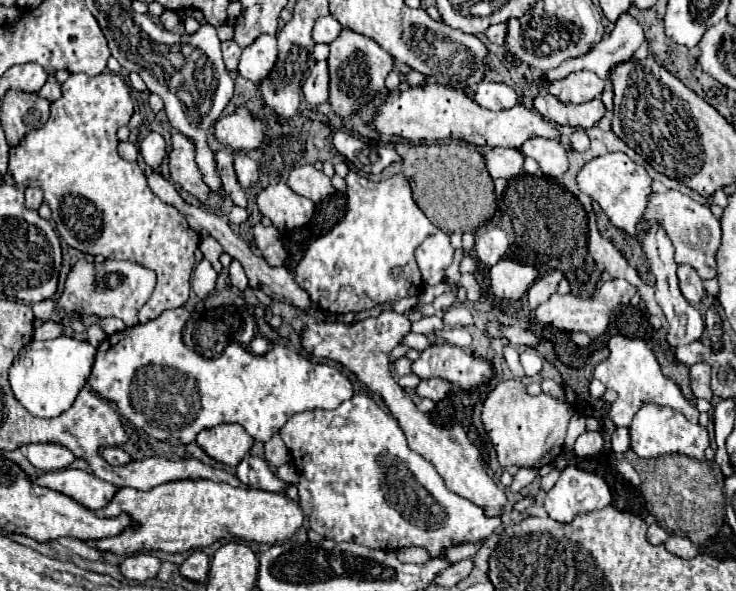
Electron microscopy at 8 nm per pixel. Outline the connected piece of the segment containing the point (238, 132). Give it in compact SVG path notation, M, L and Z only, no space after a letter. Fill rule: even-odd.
M240 108L230 116L222 116L214 128L220 144L234 150L254 150L262 146L266 130L264 122L254 118L246 108Z

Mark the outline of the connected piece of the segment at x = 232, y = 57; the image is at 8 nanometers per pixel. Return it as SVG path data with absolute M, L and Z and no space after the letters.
M230 40L230 42L222 42L222 56L224 56L224 64L228 70L238 70L238 60L240 60L240 54L242 54L242 48Z

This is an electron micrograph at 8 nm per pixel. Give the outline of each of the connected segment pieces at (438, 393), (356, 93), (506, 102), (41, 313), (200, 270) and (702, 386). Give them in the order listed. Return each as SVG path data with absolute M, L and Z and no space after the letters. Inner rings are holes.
M430 378L430 380L420 380L420 384L416 386L416 394L420 398L430 398L434 402L442 400L450 390L450 384L446 380L440 378Z
M344 28L340 36L330 44L330 104L338 116L354 114L362 104L372 100L384 90L384 78L394 66L394 58L384 52L374 40Z
M482 80L474 94L472 94L472 100L482 106L482 108L488 108L488 110L506 110L514 104L518 104L518 94L506 86L506 84L498 84L498 82L488 82L488 80Z
M46 300L46 302L36 302L32 306L34 310L34 318L42 320L42 322L50 322L52 320L52 314L54 314L54 302L52 300Z
M202 260L198 266L196 266L196 270L194 270L194 276L192 276L192 288L196 290L196 294L200 296L200 298L206 298L210 292L212 292L212 288L214 288L214 284L216 284L216 270L210 266L210 262L208 260Z
M694 364L690 368L690 378L692 378L692 392L696 398L712 400L712 390L710 390L710 366L708 364Z

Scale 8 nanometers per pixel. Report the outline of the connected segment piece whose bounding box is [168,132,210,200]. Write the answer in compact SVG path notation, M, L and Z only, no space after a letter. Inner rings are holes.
M172 132L170 142L172 142L172 148L168 154L168 168L170 168L172 180L178 182L186 192L194 194L198 200L206 200L210 190L202 182L202 176L196 168L194 144L178 132Z

